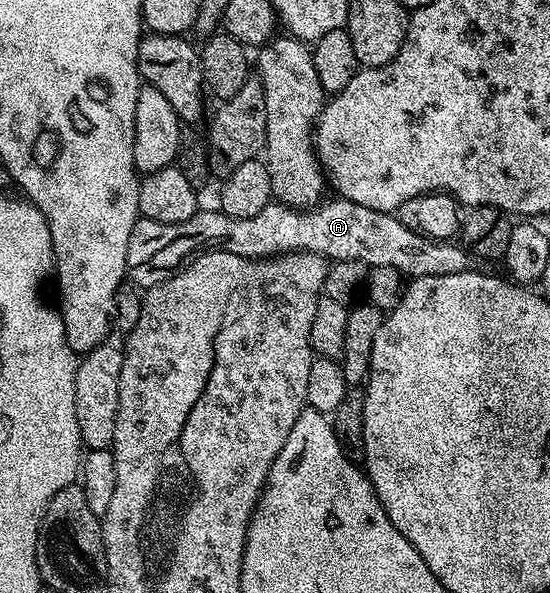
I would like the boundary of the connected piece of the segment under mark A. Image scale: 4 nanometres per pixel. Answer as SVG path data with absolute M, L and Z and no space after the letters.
M337 196L334 197L334 202L328 202L328 200L322 201L316 208L297 209L292 206L286 206L276 200L269 203L267 208L262 208L255 216L247 216L246 218L232 218L226 214L222 214L220 209L213 208L213 210L205 210L205 208L198 209L197 213L191 216L190 219L183 220L181 223L160 223L159 220L153 220L144 217L138 217L135 228L131 232L131 240L127 244L127 264L125 269L127 271L128 281L133 285L142 288L148 288L150 286L157 285L158 282L166 281L170 276L177 273L182 269L194 256L206 251L206 250L226 250L232 254L238 254L244 258L271 258L274 254L291 254L295 250L306 250L312 254L319 254L326 260L332 260L333 262L339 261L361 261L369 268L375 266L390 266L395 268L402 276L408 276L410 279L426 278L427 276L451 276L452 274L463 274L470 269L469 262L471 263L471 255L464 246L458 244L453 240L434 240L431 238L424 238L419 236L415 232L411 232L411 228L407 228L402 224L399 219L392 213L384 210L376 210L375 208L363 208L363 204L358 202L352 202L346 198Z

